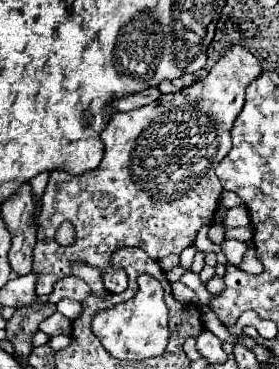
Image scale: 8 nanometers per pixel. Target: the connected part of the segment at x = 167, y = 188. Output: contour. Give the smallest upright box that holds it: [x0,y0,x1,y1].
[32,46,262,294]

